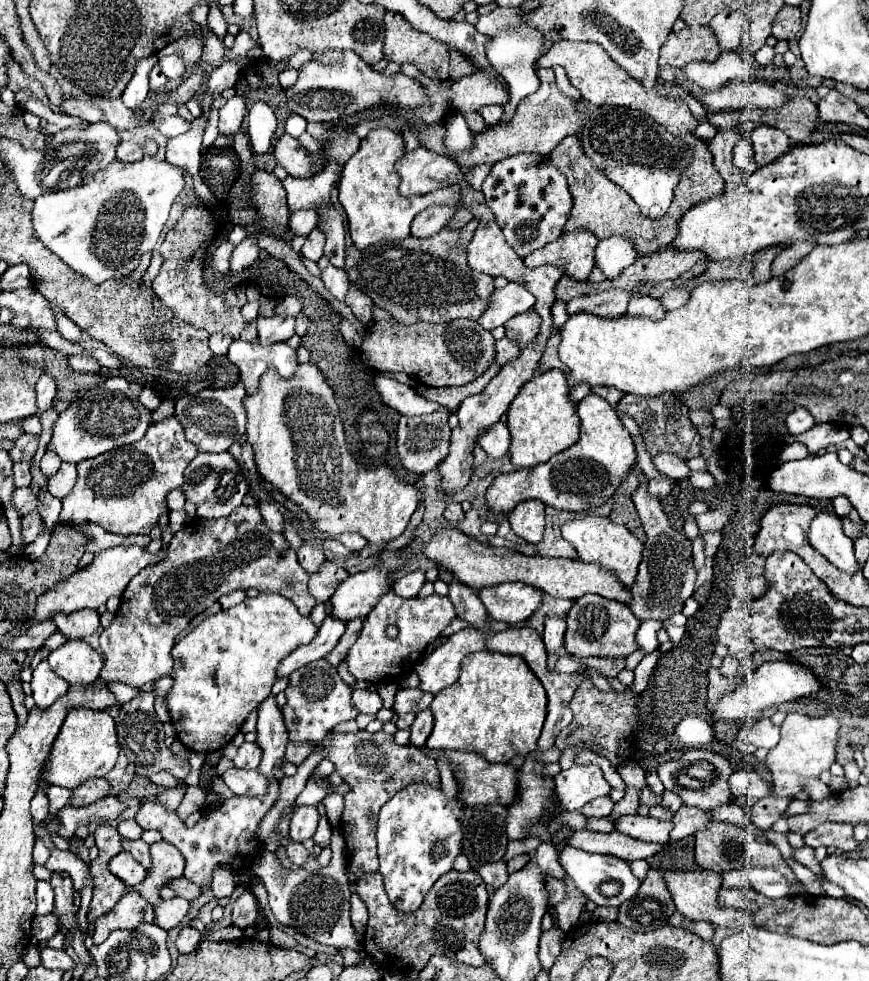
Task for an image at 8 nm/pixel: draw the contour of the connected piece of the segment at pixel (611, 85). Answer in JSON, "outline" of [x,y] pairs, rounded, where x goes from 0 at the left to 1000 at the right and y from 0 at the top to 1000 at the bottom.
{"outline":[[[643,41],[639,43],[627,57],[623,57],[623,61],[618,63],[623,69],[639,69],[639,67],[648,67],[652,73],[655,84],[669,94],[671,102],[680,104],[680,106],[701,106],[701,108],[722,108],[728,112],[738,112],[742,116],[747,116],[751,122],[756,122],[758,126],[763,126],[772,137],[781,139],[781,137],[793,137],[800,128],[802,122],[795,116],[793,108],[774,98],[763,98],[758,94],[758,88],[745,92],[742,88],[738,88],[738,84],[733,84],[731,80],[726,80],[722,73],[717,73],[715,67],[710,67],[701,55],[682,43],[657,43],[657,41]]]}

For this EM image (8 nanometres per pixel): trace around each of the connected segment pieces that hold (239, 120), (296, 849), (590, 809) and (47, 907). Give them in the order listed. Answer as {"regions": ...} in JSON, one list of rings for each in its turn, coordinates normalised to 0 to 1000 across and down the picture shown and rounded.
{"regions":[[[[270,96],[261,100],[261,104],[252,110],[252,135],[270,137],[277,130],[282,116],[284,116],[284,106],[280,98]]],[[[337,858],[330,862],[330,871],[333,871],[333,877],[339,881],[339,883],[349,883],[356,875],[356,869],[353,864],[346,860],[346,858]]],[[[687,813],[687,815],[678,818],[678,820],[669,826],[669,830],[673,830],[675,834],[696,834],[699,830],[703,830],[705,822],[708,822],[705,815],[699,818],[699,813]]],[[[56,897],[43,899],[43,934],[54,934],[61,930],[61,903]]]]}

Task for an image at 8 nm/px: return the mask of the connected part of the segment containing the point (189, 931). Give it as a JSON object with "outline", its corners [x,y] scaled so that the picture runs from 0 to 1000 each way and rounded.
{"outline":[[[215,944],[215,946],[211,946],[211,948],[206,950],[201,962],[204,962],[204,968],[206,968],[206,970],[220,972],[220,970],[224,970],[224,966],[231,962],[231,952],[229,952],[229,948]]]}

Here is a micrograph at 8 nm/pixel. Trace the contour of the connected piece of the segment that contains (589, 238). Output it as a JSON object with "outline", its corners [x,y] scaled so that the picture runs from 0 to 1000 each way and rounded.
{"outline":[[[673,232],[648,236],[641,245],[627,249],[623,255],[611,257],[604,263],[604,271],[618,273],[625,269],[636,269],[648,273],[650,279],[662,285],[675,285],[685,269],[687,247],[689,243]]]}

